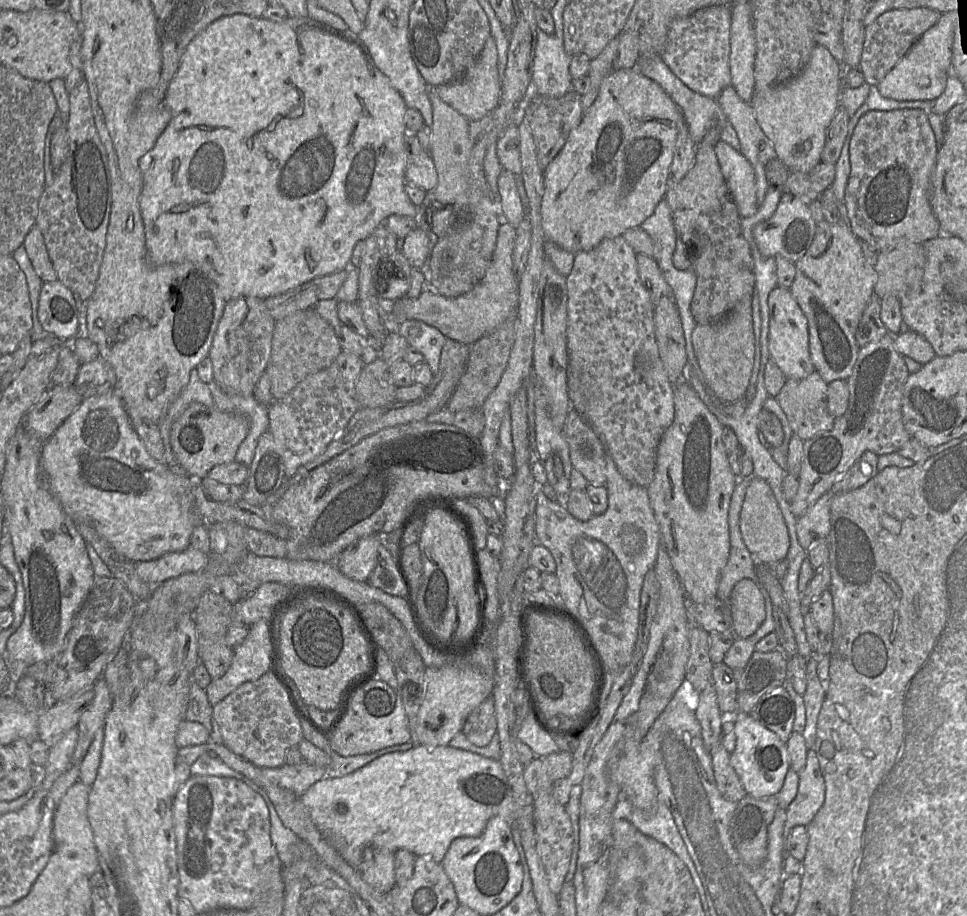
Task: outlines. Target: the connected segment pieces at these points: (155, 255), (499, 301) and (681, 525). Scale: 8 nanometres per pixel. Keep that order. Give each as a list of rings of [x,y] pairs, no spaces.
[[[245,14],[221,17],[209,24],[189,43],[181,57],[177,71],[167,87],[163,104],[170,111],[171,119],[165,130],[158,137],[151,151],[151,162],[146,170],[143,171],[143,187],[139,201],[145,230],[146,258],[152,266],[184,262],[191,262],[197,265],[215,282],[227,301],[237,297],[257,297],[265,300],[293,290],[315,278],[348,269],[348,267],[351,267],[350,259],[355,244],[360,240],[365,240],[379,224],[383,223],[384,218],[393,214],[412,218],[416,216],[417,206],[411,202],[404,191],[406,184],[404,136],[408,132],[404,116],[407,106],[401,94],[391,85],[388,77],[377,68],[367,46],[362,42],[359,35],[349,29],[347,31],[337,30],[309,16],[288,17],[281,22],[271,21],[264,17],[251,17]]]
[[[503,222],[499,227],[496,246],[486,273],[471,291],[456,298],[447,298],[431,288],[425,288],[415,299],[402,297],[388,303],[391,313],[405,320],[424,322],[437,328],[446,338],[471,346],[516,315],[519,304],[519,279],[513,269],[515,239],[516,228],[508,222]]]
[[[687,381],[674,385],[674,421],[658,445],[655,476],[648,486],[650,503],[661,532],[662,544],[683,585],[685,594],[697,604],[717,597],[721,572],[730,554],[729,507],[739,480],[732,472],[722,435],[723,425]]]

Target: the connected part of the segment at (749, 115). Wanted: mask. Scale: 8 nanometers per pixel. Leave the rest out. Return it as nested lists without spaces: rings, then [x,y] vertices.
[[[728,86],[723,89],[716,101],[721,108],[724,119],[734,127],[737,133],[740,142],[739,151],[750,162],[754,169],[757,205],[760,207],[765,199],[767,191],[771,187],[766,179],[765,169],[770,160],[777,158],[774,145],[760,127],[751,103],[746,103],[741,100],[733,86]]]

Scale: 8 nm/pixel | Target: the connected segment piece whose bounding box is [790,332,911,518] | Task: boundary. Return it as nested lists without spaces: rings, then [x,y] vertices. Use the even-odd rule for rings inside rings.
[[[887,332],[880,339],[860,347],[852,373],[846,379],[849,389],[846,411],[835,418],[830,430],[819,432],[804,441],[799,488],[790,501],[791,512],[797,518],[828,492],[865,451],[870,450],[880,456],[897,451],[911,438],[902,417],[903,390],[910,372],[903,355],[895,348],[894,335]]]

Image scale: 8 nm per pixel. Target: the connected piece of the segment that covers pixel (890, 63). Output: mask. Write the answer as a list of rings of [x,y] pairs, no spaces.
[[[892,4],[889,9],[867,25],[859,64],[865,81],[870,85],[877,85],[899,62],[913,42],[939,20],[942,13],[927,6],[906,8],[893,7]]]

